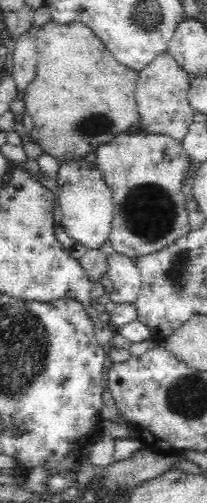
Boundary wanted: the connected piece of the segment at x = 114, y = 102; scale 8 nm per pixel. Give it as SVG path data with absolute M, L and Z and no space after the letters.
M50 21L37 30L34 39L39 54L37 78L24 91L26 105L22 122L27 135L40 143L43 152L57 160L83 157L99 145L111 142L117 135L135 135L141 131L136 99L139 73L117 61L91 28L77 21L68 24Z

